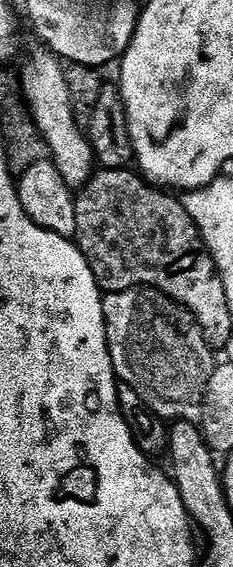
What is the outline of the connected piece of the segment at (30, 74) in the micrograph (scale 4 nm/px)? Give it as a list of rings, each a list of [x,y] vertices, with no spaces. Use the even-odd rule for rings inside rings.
[[[38,46],[20,71],[20,83],[30,117],[34,119],[42,141],[47,146],[49,159],[54,161],[56,170],[60,170],[60,178],[64,178],[72,190],[81,189],[95,171],[96,161],[87,133],[79,128],[70,105],[63,61],[45,47]]]

